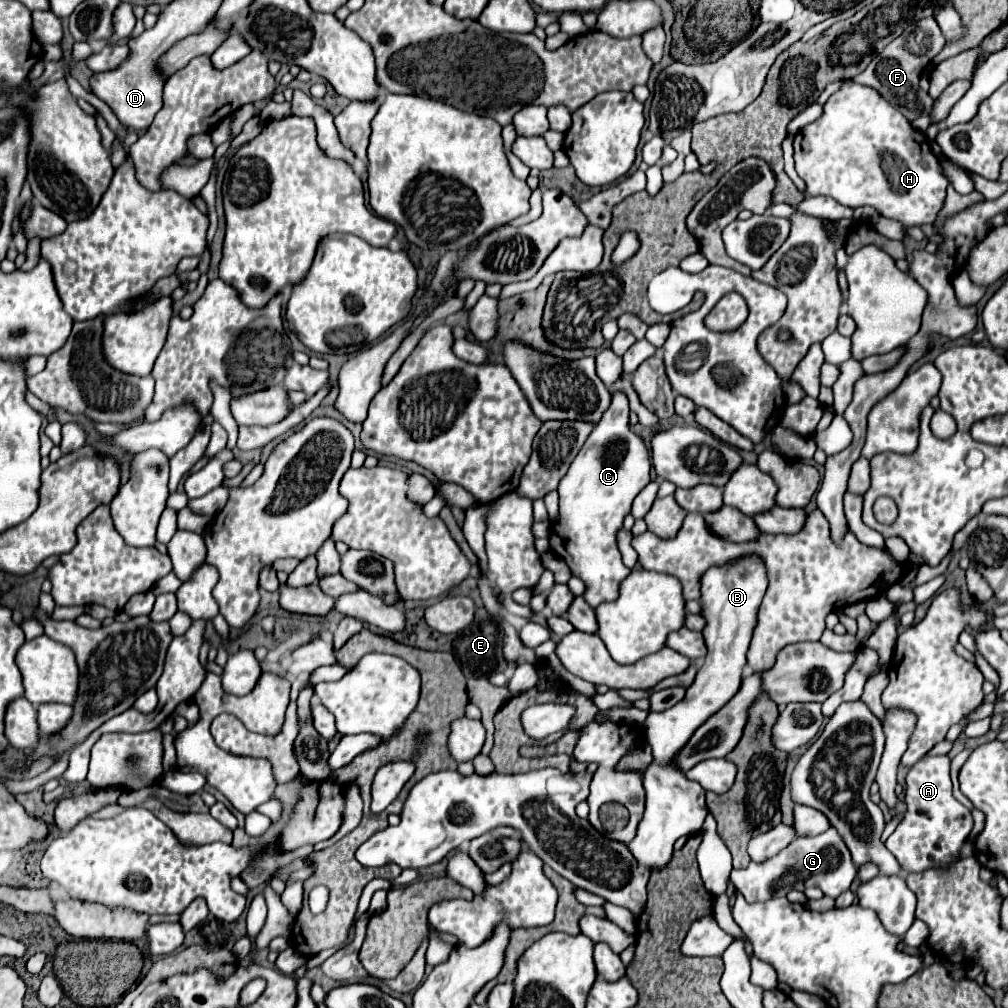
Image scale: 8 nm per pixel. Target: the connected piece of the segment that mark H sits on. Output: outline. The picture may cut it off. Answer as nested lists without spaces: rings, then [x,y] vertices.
[[[844,82],[842,88],[830,96],[824,104],[824,114],[814,124],[802,128],[794,138],[796,172],[806,182],[808,196],[830,196],[838,204],[848,208],[872,206],[882,216],[902,222],[904,226],[922,226],[936,220],[938,210],[946,198],[948,178],[940,160],[930,152],[930,142],[924,132],[910,126],[904,114],[900,114],[888,100],[884,100],[874,88]]]

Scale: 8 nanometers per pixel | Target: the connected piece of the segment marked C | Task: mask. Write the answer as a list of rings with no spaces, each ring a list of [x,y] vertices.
[[[622,390],[614,392],[610,408],[604,412],[598,426],[594,426],[558,486],[560,522],[552,526],[550,546],[552,552],[570,566],[572,576],[578,576],[586,584],[584,600],[592,608],[614,602],[620,596],[620,582],[626,580],[630,570],[622,564],[616,546],[616,530],[622,528],[632,500],[650,482],[650,450],[640,436],[630,432],[628,414],[628,396]]]

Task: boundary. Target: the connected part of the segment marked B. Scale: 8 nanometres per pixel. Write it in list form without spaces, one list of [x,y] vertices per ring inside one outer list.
[[[740,558],[726,566],[714,566],[702,576],[702,616],[708,622],[702,630],[708,646],[704,664],[698,670],[694,684],[686,690],[684,700],[664,712],[650,712],[644,720],[644,734],[652,748],[652,762],[644,772],[646,812],[638,824],[638,834],[630,842],[630,848],[636,860],[642,860],[646,870],[652,870],[654,866],[666,866],[672,856],[674,842],[680,836],[698,832],[704,824],[708,814],[704,804],[706,790],[694,780],[686,778],[676,764],[676,756],[688,744],[696,728],[716,714],[738,692],[746,664],[750,632],[754,628],[754,616],[764,592],[766,570],[758,558]]]

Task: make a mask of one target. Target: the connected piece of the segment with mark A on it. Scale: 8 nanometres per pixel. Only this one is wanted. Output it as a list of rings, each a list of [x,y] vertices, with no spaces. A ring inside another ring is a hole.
[[[924,756],[906,776],[906,814],[898,828],[888,836],[886,848],[902,866],[902,876],[926,872],[930,868],[944,870],[960,860],[960,850],[972,832],[972,816],[952,796],[950,782],[950,758],[948,756]]]

